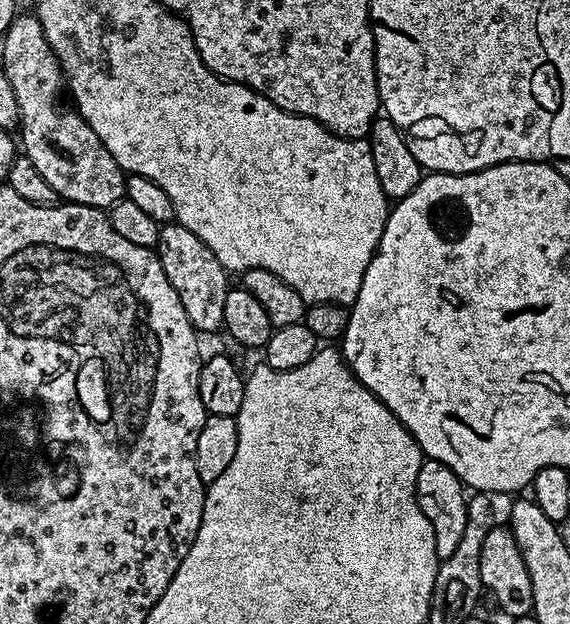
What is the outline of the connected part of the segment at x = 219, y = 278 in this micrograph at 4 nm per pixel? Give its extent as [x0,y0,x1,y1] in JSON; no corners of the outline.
[155,222,231,333]

